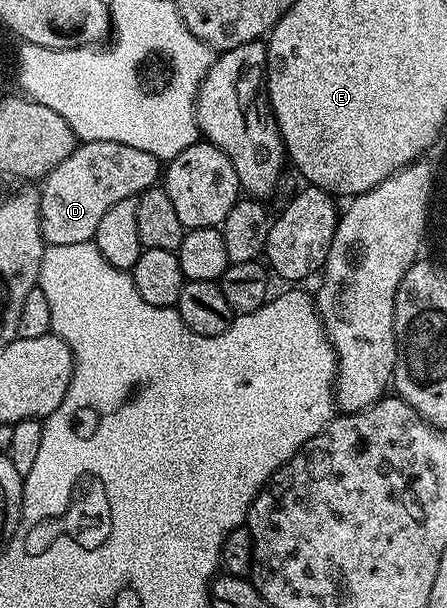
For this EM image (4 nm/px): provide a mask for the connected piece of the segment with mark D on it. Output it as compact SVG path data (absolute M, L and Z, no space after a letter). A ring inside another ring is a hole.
M87 141L78 144L83 151L83 191L39 191L41 195L41 237L46 246L93 241L99 219L119 199L140 195L154 188L163 173L162 162L139 147L114 141Z

